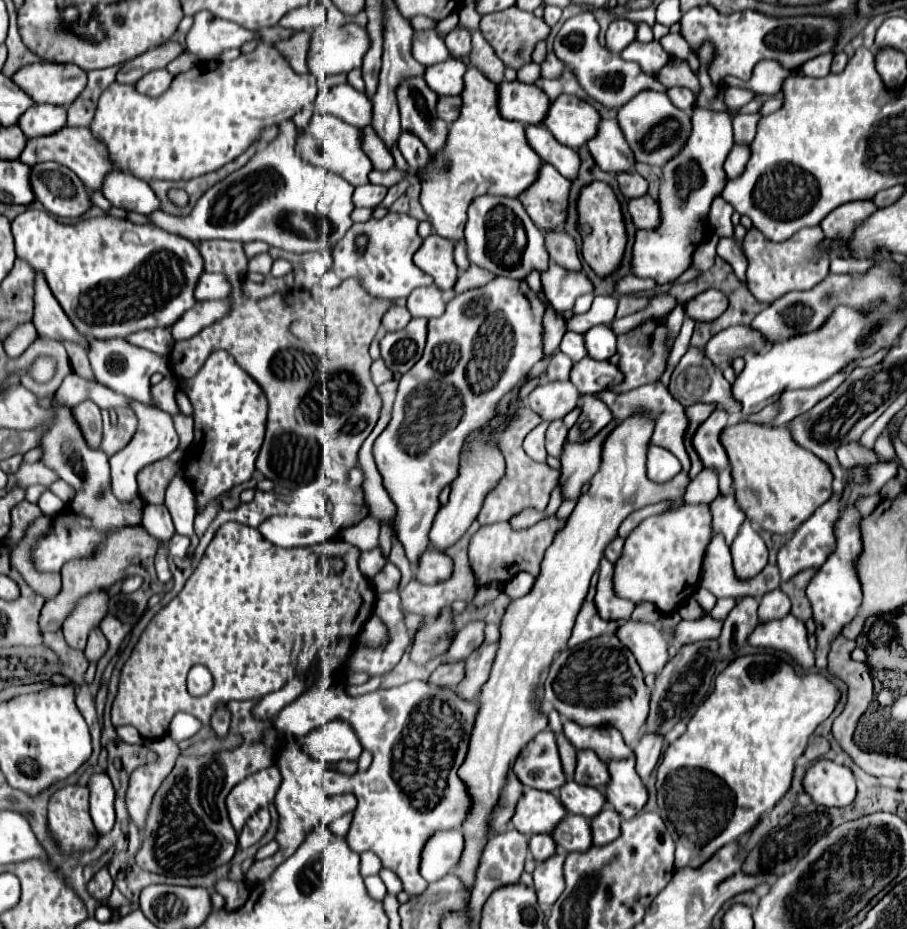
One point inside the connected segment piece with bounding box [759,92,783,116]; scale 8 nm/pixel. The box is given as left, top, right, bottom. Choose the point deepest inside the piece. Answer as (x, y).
(775, 102)

